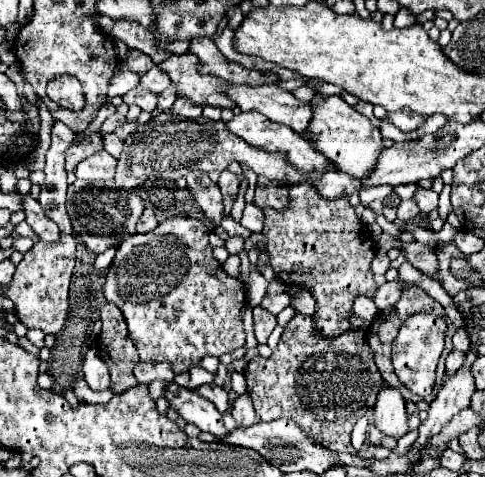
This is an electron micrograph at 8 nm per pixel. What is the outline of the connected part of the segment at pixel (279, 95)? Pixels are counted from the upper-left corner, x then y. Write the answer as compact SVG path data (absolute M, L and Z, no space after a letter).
M227 83L225 95L237 103L241 111L259 111L271 121L289 125L295 133L303 137L303 129L307 129L307 121L311 119L309 103L295 99L289 91L279 89L277 85L243 85L243 83Z

